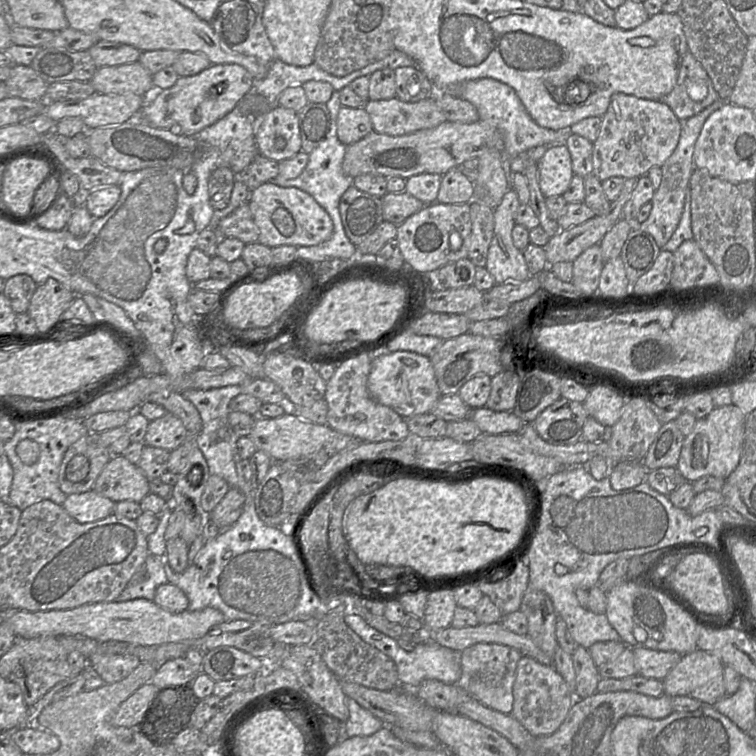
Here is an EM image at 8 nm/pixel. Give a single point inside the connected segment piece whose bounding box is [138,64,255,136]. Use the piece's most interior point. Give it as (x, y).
(193, 103)

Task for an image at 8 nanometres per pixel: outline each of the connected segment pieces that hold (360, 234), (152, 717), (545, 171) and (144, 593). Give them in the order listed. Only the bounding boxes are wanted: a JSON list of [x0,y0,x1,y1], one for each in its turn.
[[339,185,384,246],[141,683,200,745],[537,145,574,198],[116,554,169,602]]

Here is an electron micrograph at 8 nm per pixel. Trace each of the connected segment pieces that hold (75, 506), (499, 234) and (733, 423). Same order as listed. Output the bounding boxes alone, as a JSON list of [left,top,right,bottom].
[[62,489,115,524],[485,188,530,284],[676,404,746,482]]

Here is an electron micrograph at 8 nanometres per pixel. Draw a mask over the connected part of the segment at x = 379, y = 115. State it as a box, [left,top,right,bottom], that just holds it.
[364,95,447,136]

